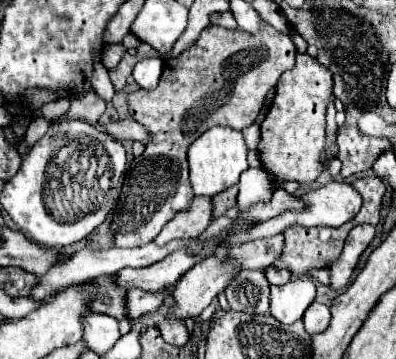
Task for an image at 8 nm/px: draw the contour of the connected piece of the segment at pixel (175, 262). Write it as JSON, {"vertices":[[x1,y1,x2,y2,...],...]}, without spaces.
{"vertices":[[172,252,164,260,148,266,148,268,124,268,118,272,116,280,120,284,128,284,128,288,164,288,168,284,176,284,176,280,186,274,202,256,188,256,188,252]]}

